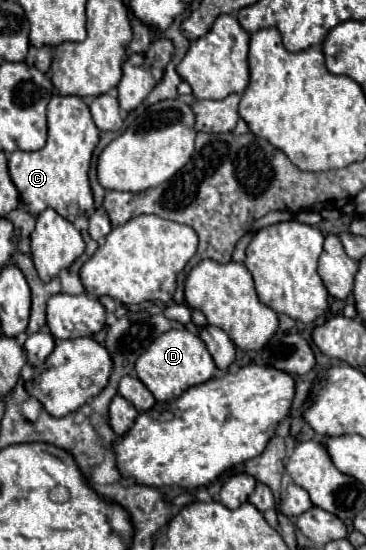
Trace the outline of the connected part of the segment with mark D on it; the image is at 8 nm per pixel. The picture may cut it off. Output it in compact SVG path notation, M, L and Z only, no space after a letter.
M169 330L157 340L153 340L153 344L139 356L135 364L135 372L137 378L151 390L157 402L169 404L177 400L187 388L215 378L219 368L215 366L203 340L197 334L189 330Z

